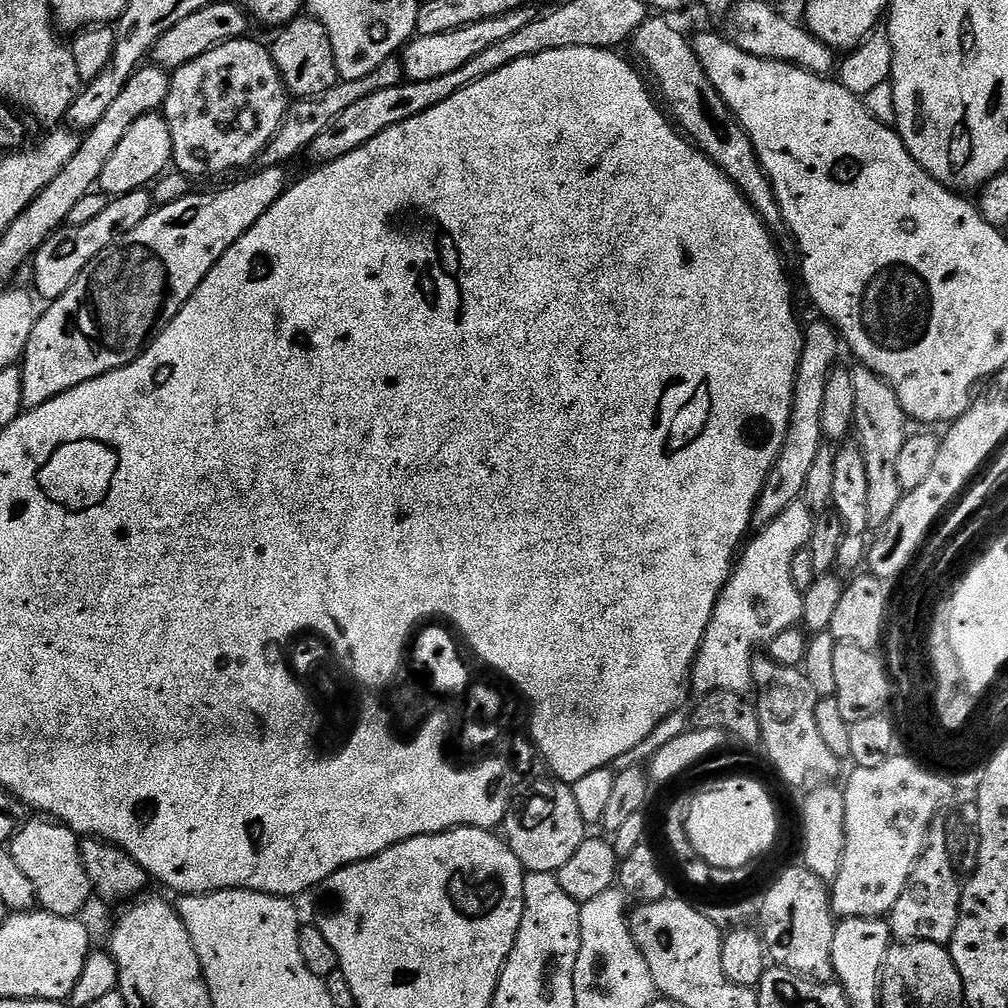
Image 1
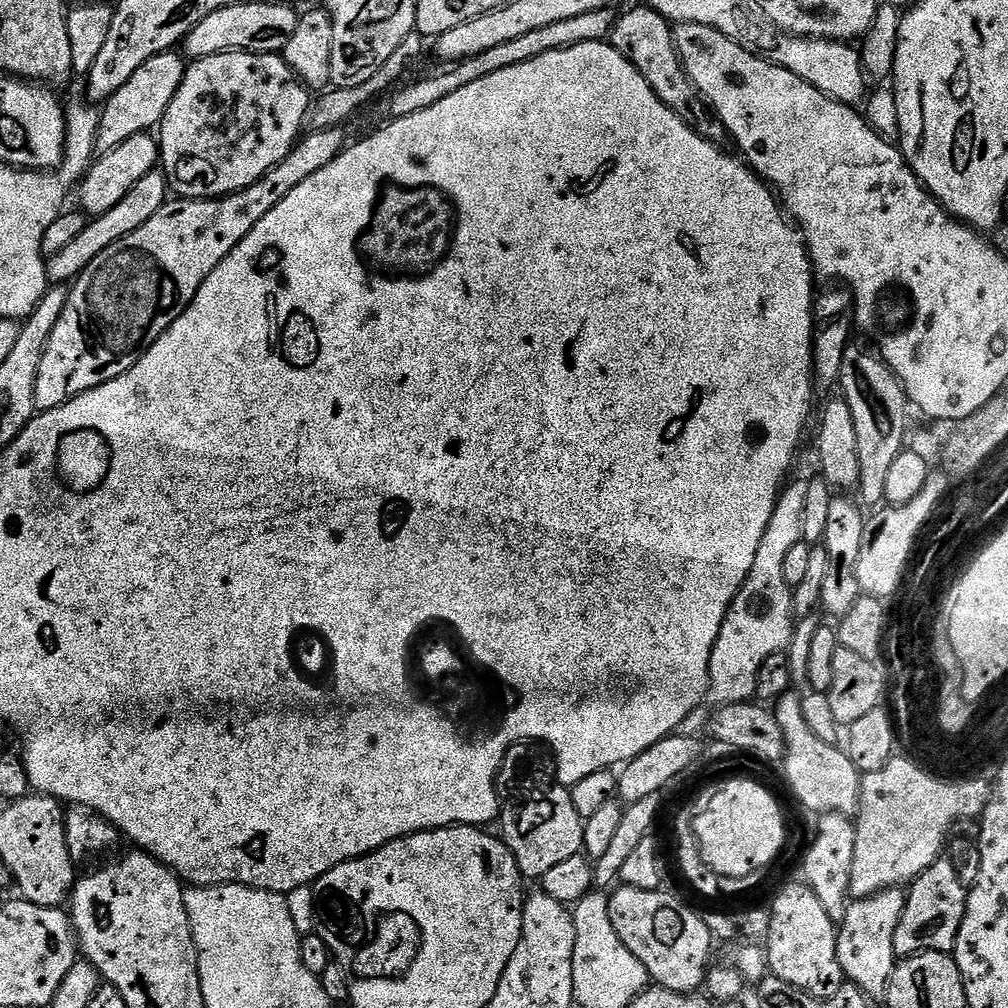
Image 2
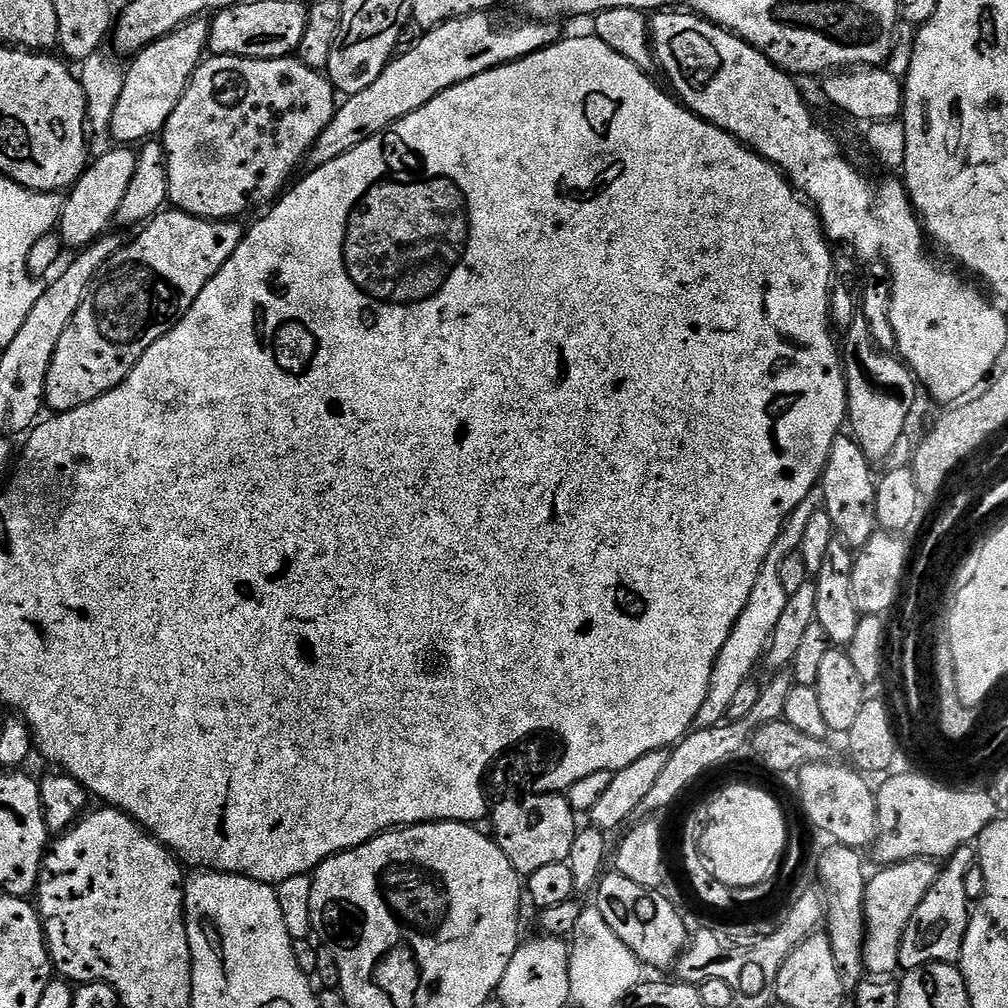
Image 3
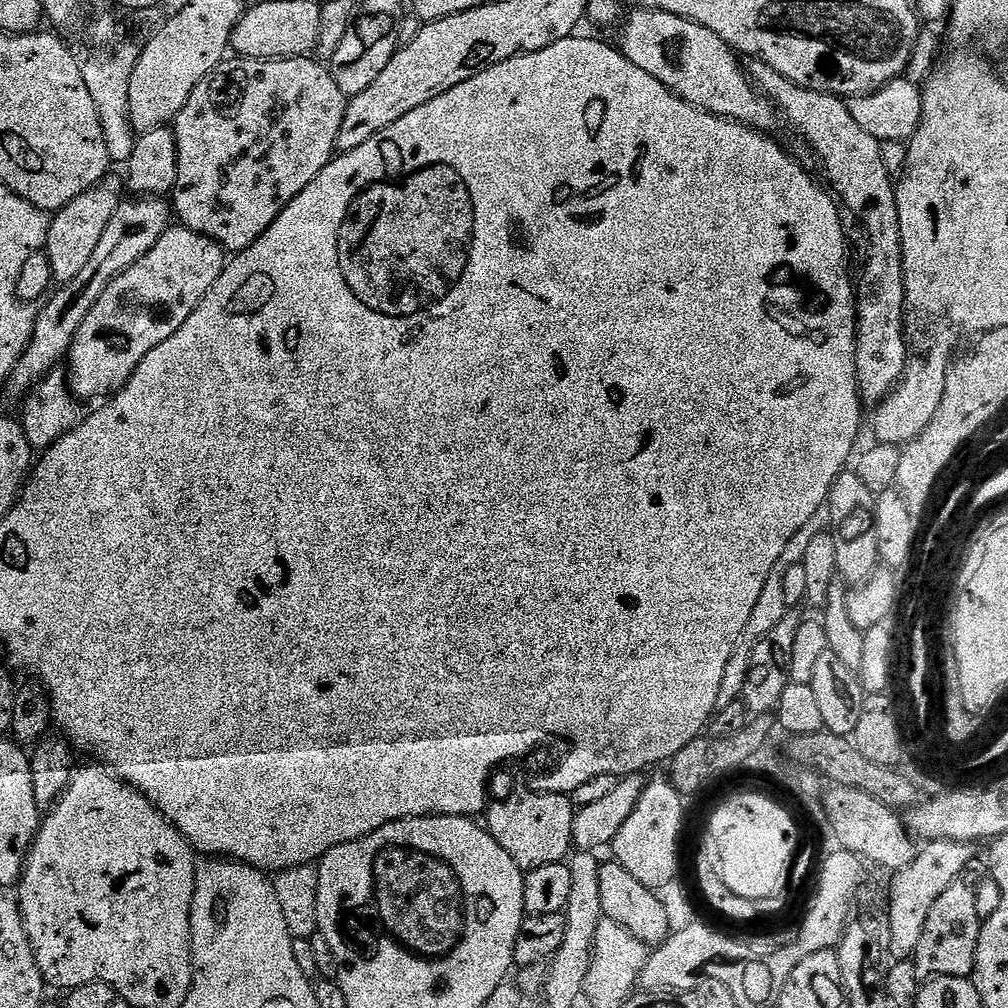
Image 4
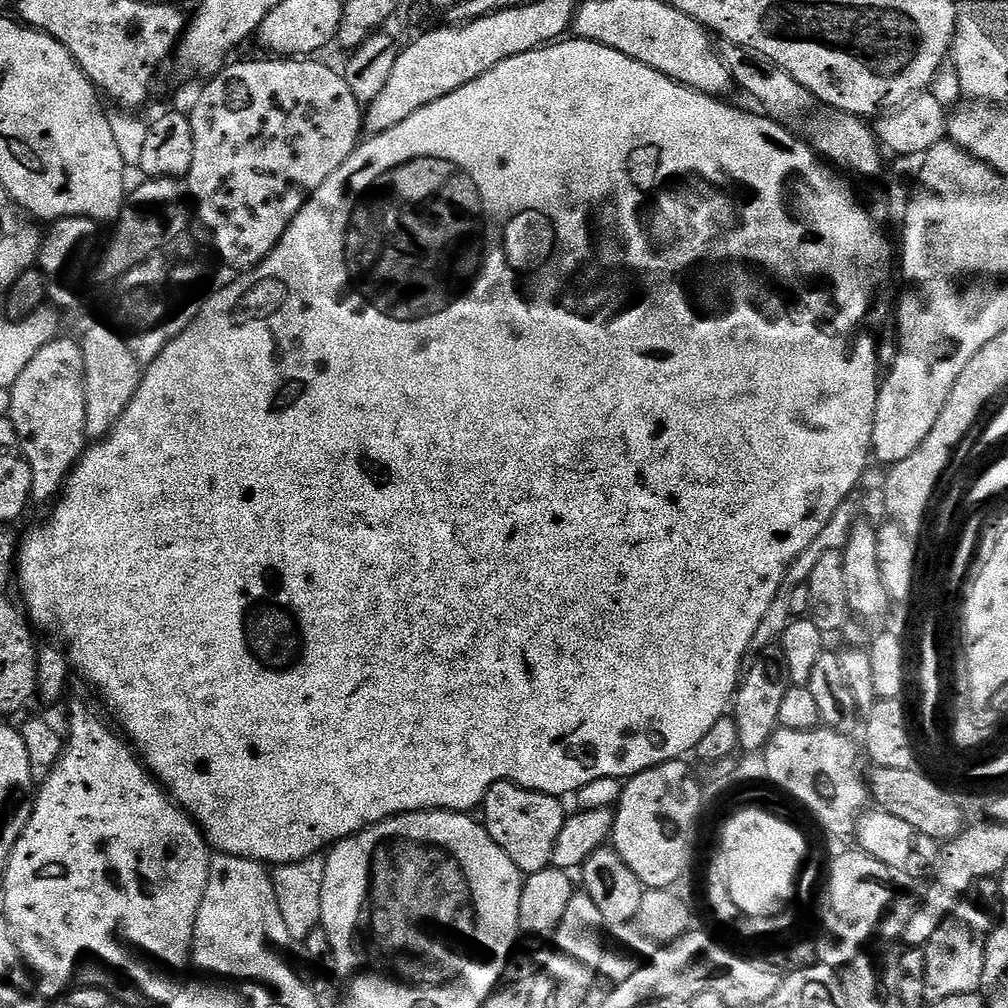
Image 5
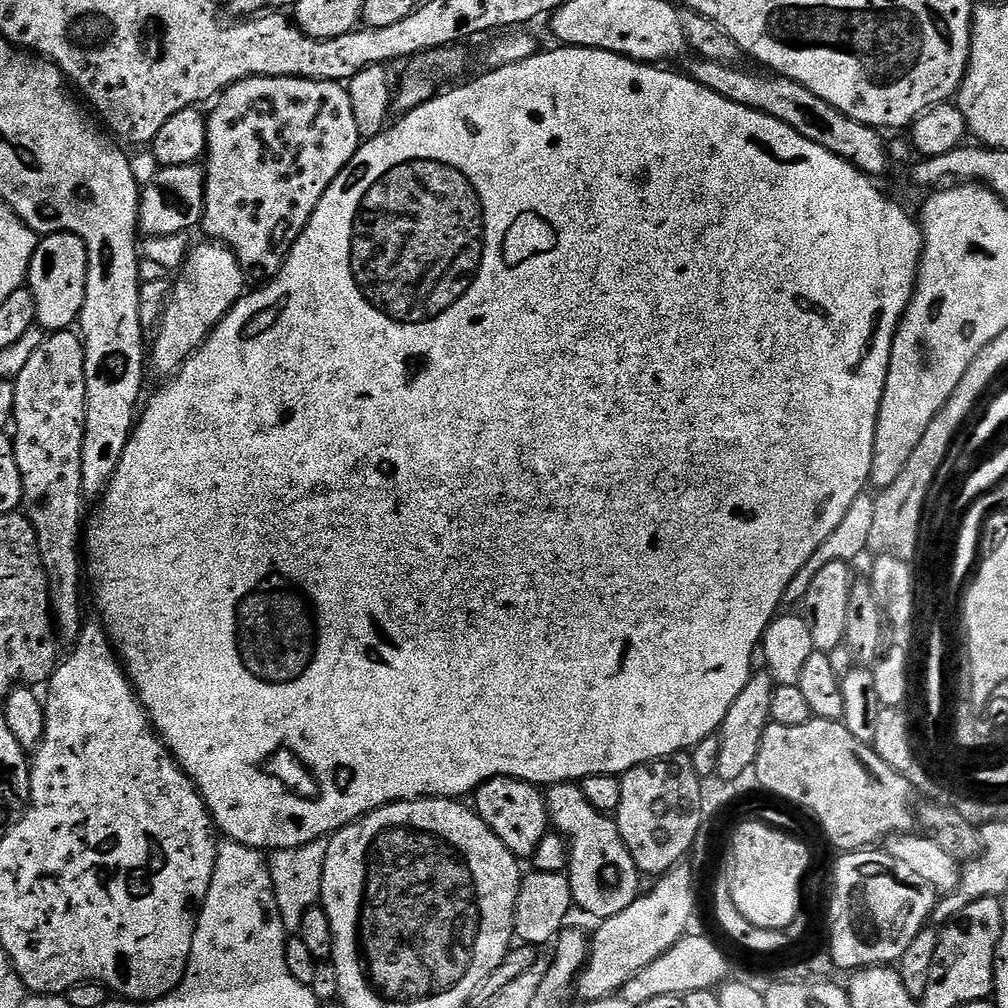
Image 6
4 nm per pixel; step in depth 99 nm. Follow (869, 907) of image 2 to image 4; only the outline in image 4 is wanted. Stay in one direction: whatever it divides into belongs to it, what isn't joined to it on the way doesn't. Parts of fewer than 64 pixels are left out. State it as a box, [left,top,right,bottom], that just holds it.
[886,840,976,962]

